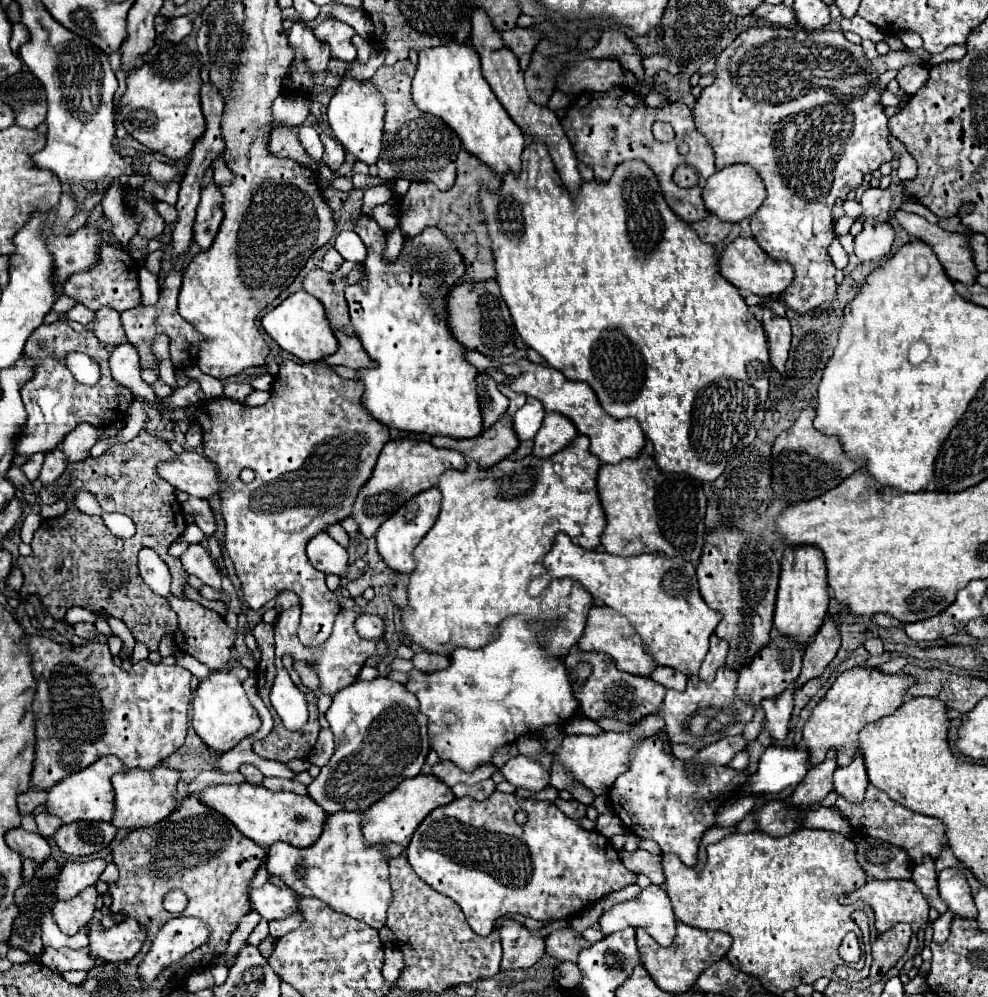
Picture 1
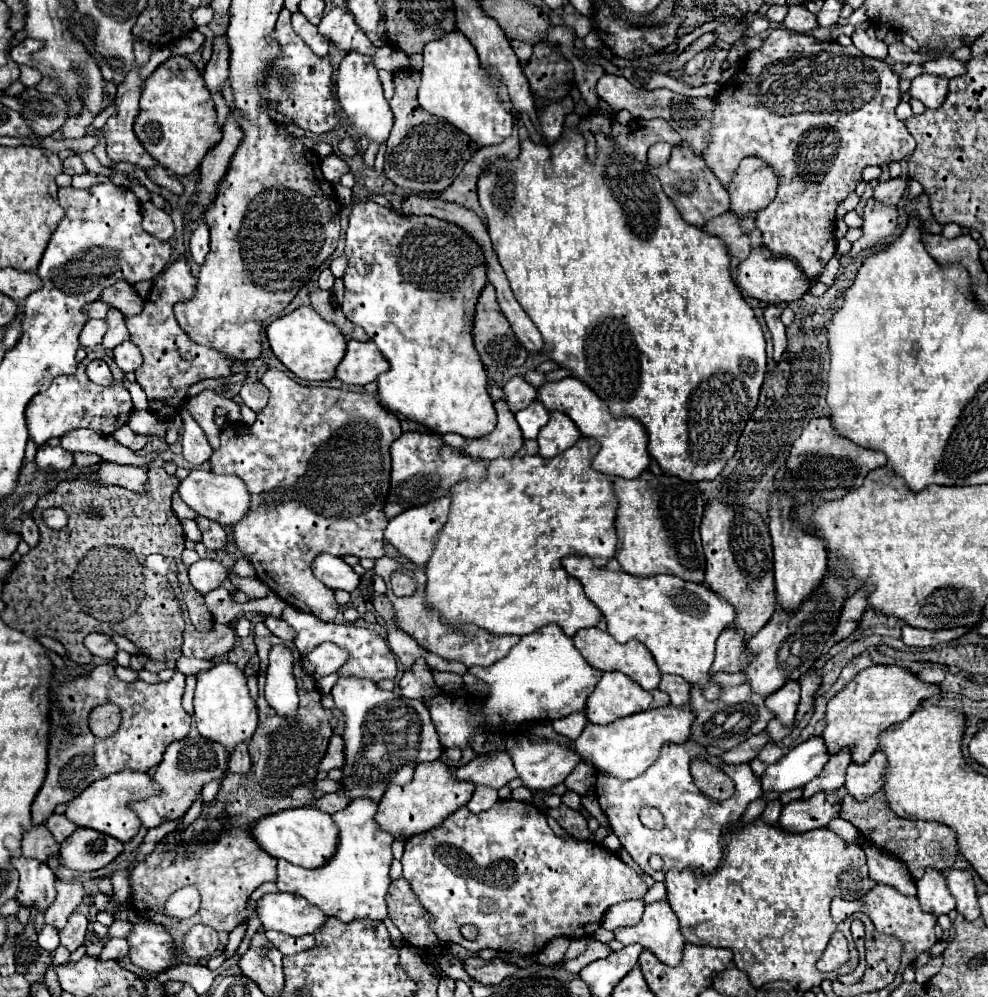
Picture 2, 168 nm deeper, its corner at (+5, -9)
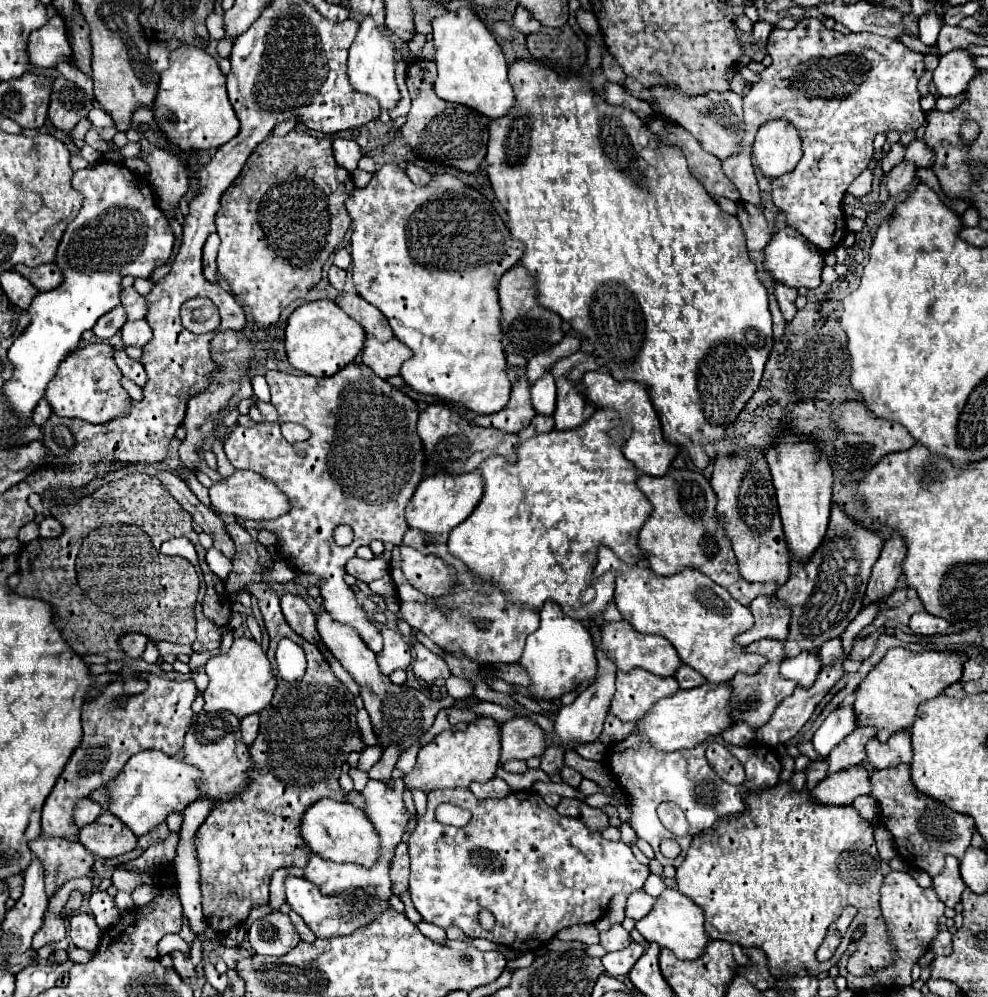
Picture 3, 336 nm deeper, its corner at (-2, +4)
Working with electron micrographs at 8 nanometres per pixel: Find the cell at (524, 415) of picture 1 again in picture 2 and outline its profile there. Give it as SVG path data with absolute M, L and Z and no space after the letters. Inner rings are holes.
M534 400L528 408L516 412L516 420L520 424L520 430L522 430L522 436L526 440L530 438L536 438L540 428L548 422L548 412L544 406L540 406L538 400Z

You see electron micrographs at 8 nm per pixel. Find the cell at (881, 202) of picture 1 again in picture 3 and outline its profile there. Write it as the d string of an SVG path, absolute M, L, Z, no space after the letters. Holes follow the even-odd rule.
M913 139L913 141L907 145L905 159L913 161L913 163L921 169L921 167L929 167L929 165L935 163L935 153L927 147L925 139Z

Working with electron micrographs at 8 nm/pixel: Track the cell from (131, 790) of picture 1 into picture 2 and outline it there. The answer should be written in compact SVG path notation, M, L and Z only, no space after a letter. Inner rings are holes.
M192 726L190 732L192 734L188 734L184 740L178 740L168 746L168 750L164 752L164 760L160 762L160 766L156 768L156 772L152 776L152 780L160 788L160 794L150 796L148 800L138 800L138 802L130 804L130 808L140 818L142 826L148 830L160 826L166 820L182 818L186 814L186 810L192 806L192 802L194 802L196 794L202 790L202 786L214 778L220 778L228 768L226 766L228 752L224 752L224 748L220 744L202 738L196 732L196 726Z

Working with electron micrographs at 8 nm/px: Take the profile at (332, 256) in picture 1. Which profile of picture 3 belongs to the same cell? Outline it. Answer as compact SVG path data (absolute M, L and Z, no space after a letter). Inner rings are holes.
M331 265L329 267L329 283L337 289L337 291L343 291L343 285L345 285L345 271Z

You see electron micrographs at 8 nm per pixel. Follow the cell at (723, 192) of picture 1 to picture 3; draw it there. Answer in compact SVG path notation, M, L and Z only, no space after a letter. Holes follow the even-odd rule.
M787 121L765 123L755 137L753 159L761 175L769 179L793 171L801 159L799 131L795 131Z

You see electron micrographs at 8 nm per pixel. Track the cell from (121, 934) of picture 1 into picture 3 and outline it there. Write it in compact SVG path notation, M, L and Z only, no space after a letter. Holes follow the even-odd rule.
M173 951L173 965L177 969L177 973L183 977L183 979L189 979L189 977L197 977L197 969L195 965L191 963L191 959L179 951Z

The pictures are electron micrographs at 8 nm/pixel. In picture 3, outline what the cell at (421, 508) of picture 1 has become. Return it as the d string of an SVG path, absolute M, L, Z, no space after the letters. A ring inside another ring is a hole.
M469 471L463 475L429 475L423 479L423 483L417 487L409 507L407 507L407 523L409 527L415 527L429 535L443 535L449 533L453 527L457 527L467 515L475 509L475 503L483 497L483 477L479 471Z

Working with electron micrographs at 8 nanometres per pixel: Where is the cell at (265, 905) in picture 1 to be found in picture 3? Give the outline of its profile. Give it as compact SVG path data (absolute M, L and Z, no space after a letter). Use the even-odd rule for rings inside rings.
M287 877L285 887L287 887L287 903L291 905L293 911L297 911L305 919L309 929L319 939L351 935L351 931L357 931L359 927L371 923L375 915L381 915L383 911L391 909L389 901L371 899L371 895L367 895L365 891L343 891L343 895L321 895L319 887L311 885L303 877Z

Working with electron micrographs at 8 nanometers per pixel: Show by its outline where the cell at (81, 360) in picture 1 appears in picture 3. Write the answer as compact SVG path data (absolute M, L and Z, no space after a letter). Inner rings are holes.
M97 163L89 169L75 171L73 189L83 193L85 201L79 215L69 223L57 249L55 265L61 269L65 281L57 289L39 293L33 299L29 307L31 325L23 331L23 335L15 339L15 343L9 349L9 361L13 363L15 371L13 371L13 377L5 381L3 391L5 391L5 399L9 403L11 413L19 415L19 419L31 417L37 401L45 395L47 383L53 379L59 363L67 357L69 351L77 349L81 333L85 329L93 329L93 325L97 323L101 315L121 305L121 299L119 299L121 279L125 275L149 277L151 271L165 265L173 253L173 243L175 243L173 231L169 227L165 213L157 207L151 185L145 177L129 171L127 167L119 163Z

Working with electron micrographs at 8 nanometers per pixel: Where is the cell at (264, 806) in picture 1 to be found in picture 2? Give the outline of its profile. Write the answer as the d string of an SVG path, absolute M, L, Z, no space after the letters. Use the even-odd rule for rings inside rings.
M290 808L262 816L250 826L250 834L254 836L256 844L270 856L284 858L302 868L322 866L334 854L338 842L336 824L332 822L330 814L324 814L316 808Z

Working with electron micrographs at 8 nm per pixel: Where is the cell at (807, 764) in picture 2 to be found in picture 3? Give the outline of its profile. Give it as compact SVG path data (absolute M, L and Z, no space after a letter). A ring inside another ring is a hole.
M853 705L837 707L835 711L831 711L829 717L823 721L823 725L815 731L813 745L815 745L817 753L827 757L831 753L831 749L837 743L841 743L855 727L857 727L857 723L855 723Z

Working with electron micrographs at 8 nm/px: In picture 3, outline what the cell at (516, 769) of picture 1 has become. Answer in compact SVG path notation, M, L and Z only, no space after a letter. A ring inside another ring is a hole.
M591 619L591 623L589 623L589 631L591 631L595 651L597 651L595 653L595 657L597 657L595 683L591 683L571 705L563 707L557 715L557 721L555 721L555 733L557 733L557 737L561 737L563 747L571 747L571 743L569 743L571 739L587 743L587 741L595 741L599 737L603 723L605 723L605 717L607 717L607 711L609 711L609 703L611 703L613 693L615 693L617 667L615 667L615 663L611 663L611 659L607 659L607 655L603 655L603 649L599 647L599 623L601 623L601 619Z

